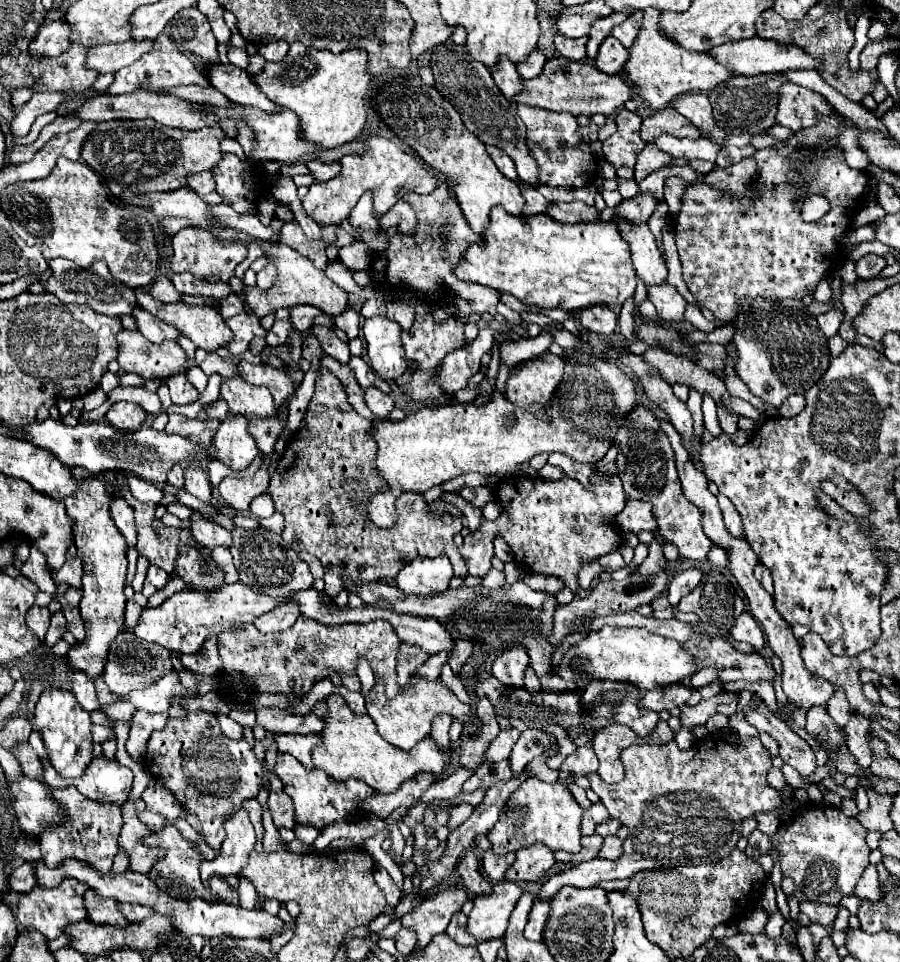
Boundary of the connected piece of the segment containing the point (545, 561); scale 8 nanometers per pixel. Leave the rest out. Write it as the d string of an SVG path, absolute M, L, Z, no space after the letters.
M612 476L612 480L598 478L598 482L594 482L594 492L584 490L582 484L572 478L562 478L556 482L538 478L510 478L498 484L494 496L502 508L500 516L494 522L482 518L480 528L472 532L460 548L468 574L472 576L486 576L494 556L494 538L500 536L514 552L514 560L520 568L544 576L556 576L572 592L576 592L580 588L578 572L582 564L598 560L614 546L622 544L622 532L612 526L612 518L616 518L626 502L622 480L618 476Z

